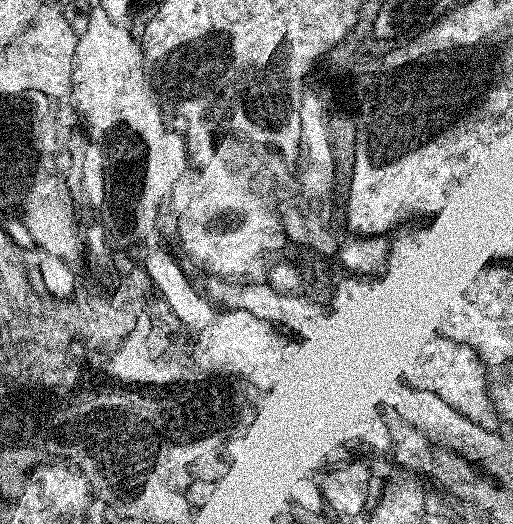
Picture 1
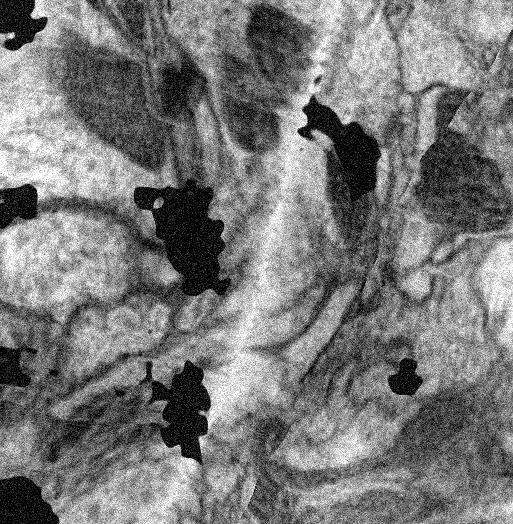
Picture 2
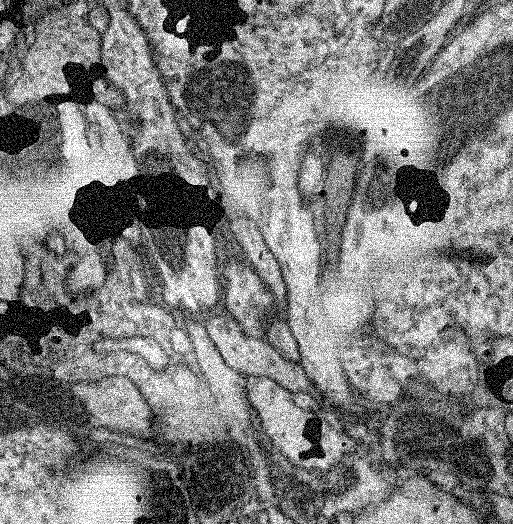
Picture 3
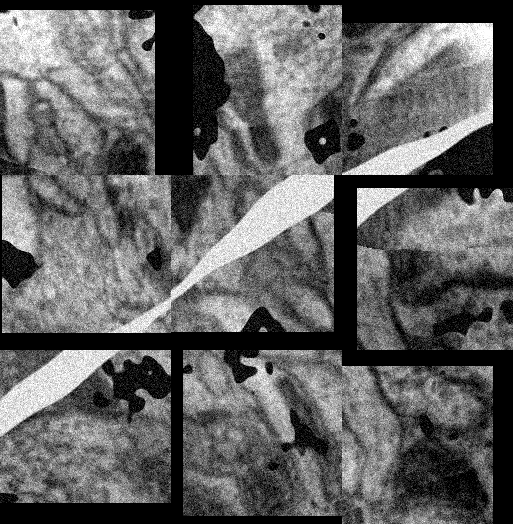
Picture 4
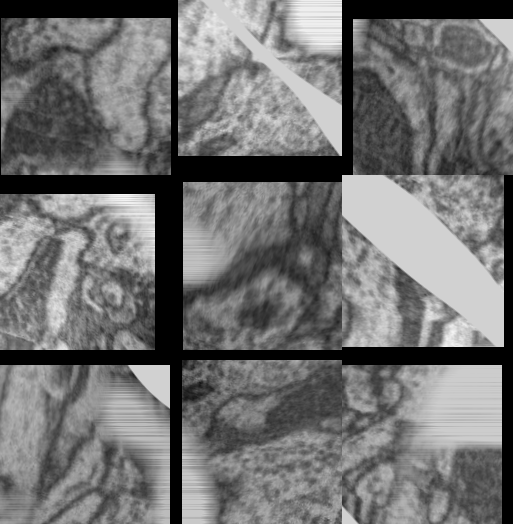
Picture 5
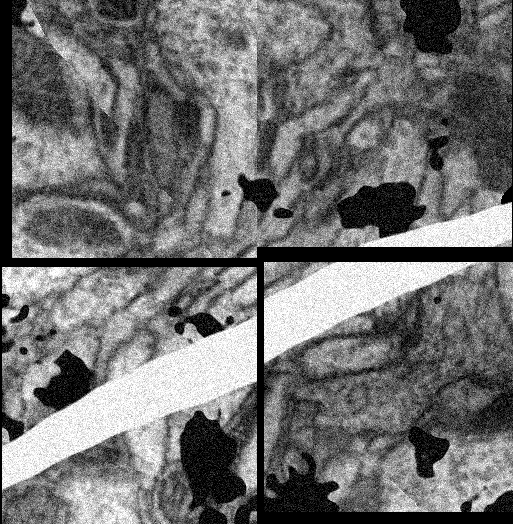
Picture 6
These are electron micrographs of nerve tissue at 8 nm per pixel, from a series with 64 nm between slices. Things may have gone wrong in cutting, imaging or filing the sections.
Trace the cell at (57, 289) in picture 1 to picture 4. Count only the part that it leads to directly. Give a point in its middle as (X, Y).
(109, 221)

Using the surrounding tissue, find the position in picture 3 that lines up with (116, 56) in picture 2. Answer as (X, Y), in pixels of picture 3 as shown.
(433, 86)

